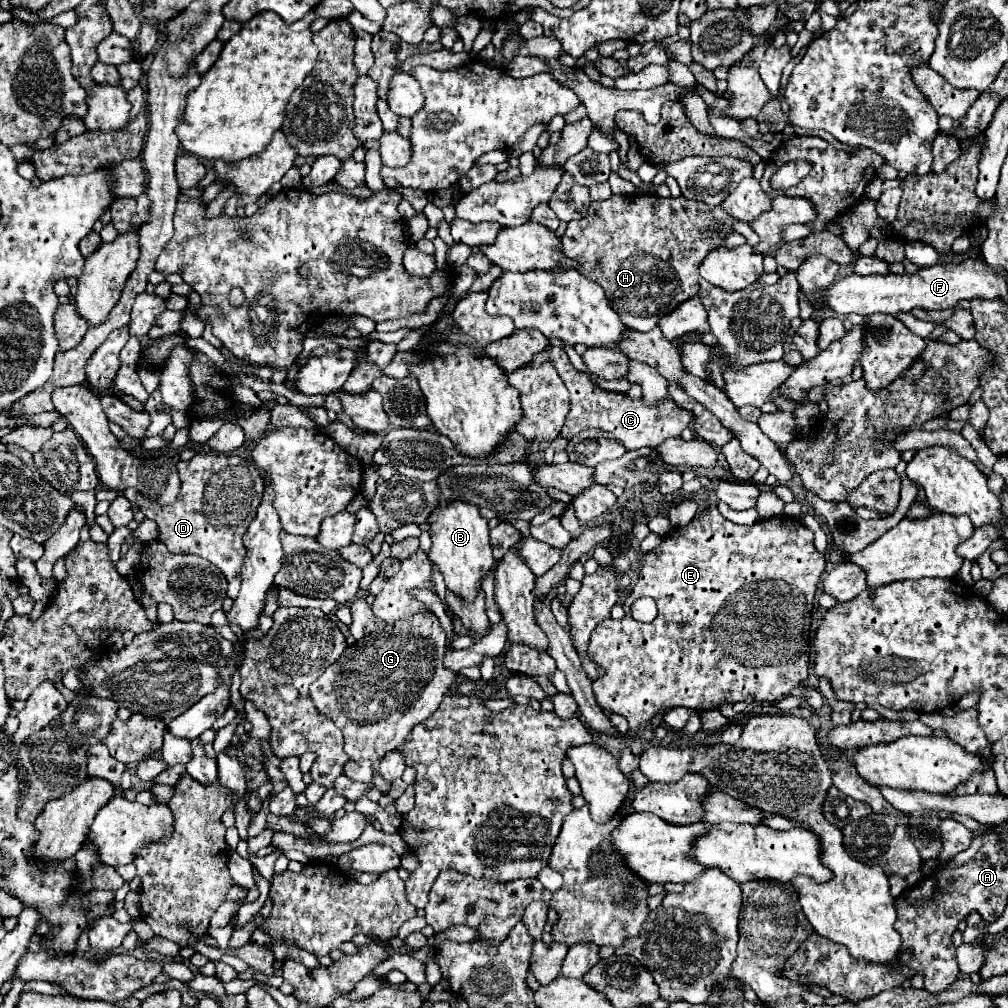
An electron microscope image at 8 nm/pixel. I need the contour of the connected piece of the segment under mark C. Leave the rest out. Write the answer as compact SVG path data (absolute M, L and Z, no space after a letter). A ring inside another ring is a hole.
M548 346L548 358L552 358L552 364L556 366L560 378L564 380L566 388L570 390L570 414L566 416L562 436L570 440L578 432L586 428L600 428L610 434L614 434L620 442L624 442L626 450L638 450L642 446L656 448L660 442L668 438L678 438L684 428L690 426L692 414L688 410L676 406L672 400L658 402L656 406L646 406L642 400L630 400L626 394L618 392L606 392L600 386L596 386L588 374L576 372L570 364L566 352L556 346Z

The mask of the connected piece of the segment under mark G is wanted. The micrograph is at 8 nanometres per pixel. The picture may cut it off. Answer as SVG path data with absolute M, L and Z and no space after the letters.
M432 612L414 614L348 646L342 658L310 686L318 714L328 716L342 730L344 752L352 760L366 758L376 768L384 754L400 748L410 730L440 706L458 676L442 666L450 642Z

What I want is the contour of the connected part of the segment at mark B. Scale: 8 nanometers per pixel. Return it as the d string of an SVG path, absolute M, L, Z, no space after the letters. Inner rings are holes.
M450 502L436 506L426 520L430 524L432 550L428 558L440 568L446 580L446 588L460 598L476 598L480 590L480 578L494 566L492 548L488 542L488 520L482 518L480 508L468 502Z

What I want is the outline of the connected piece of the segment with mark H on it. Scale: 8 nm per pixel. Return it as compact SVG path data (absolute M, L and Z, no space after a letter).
M644 194L610 196L608 200L590 204L590 208L588 208L588 212L586 212L584 218L568 222L568 228L566 228L564 236L562 236L562 254L568 256L568 258L572 258L572 260L576 260L576 262L580 264L580 266L576 268L580 274L584 274L584 276L586 276L588 280L592 280L592 282L598 282L598 284L604 288L606 298L608 298L612 310L620 316L620 320L624 322L624 326L634 328L634 330L640 330L640 332L648 332L648 330L652 330L652 328L656 326L656 322L660 320L660 316L672 312L680 302L684 302L684 300L688 300L688 298L692 298L692 296L698 294L698 282L696 282L696 280L700 278L700 276L698 276L698 266L700 266L704 254L708 254L708 250L718 248L718 246L722 244L724 236L726 236L728 232L732 232L732 224L734 224L734 222L736 222L736 220L728 218L728 214L724 214L720 208L710 208L710 206L700 204L700 202L686 200L684 196L678 196L678 198L660 198L660 196L656 196L656 194L646 194L646 196L644 196Z

